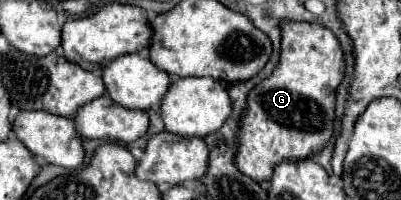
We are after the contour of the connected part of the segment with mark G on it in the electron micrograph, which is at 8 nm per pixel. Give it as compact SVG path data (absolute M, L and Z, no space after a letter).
M289 19L281 21L279 63L267 79L249 91L245 113L239 119L237 169L249 171L253 181L261 181L269 179L273 165L315 155L331 139L335 89L343 79L343 67L341 45L327 27Z

